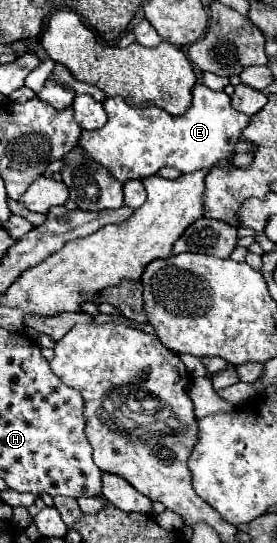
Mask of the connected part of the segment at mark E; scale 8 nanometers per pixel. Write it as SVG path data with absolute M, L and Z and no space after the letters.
M205 84L193 86L193 102L181 116L171 116L157 106L135 108L135 106L129 106L123 98L107 98L103 106L109 116L107 124L99 130L83 130L81 138L79 138L79 146L83 150L87 150L87 154L95 162L99 162L101 166L107 166L107 170L119 182L127 182L133 178L141 180L145 176L153 176L163 166L177 168L183 174L189 174L189 172L195 172L201 168L213 168L219 160L233 154L235 144L241 138L241 130L249 124L249 118L245 118L245 114L231 108L231 98L225 92L209 90Z

